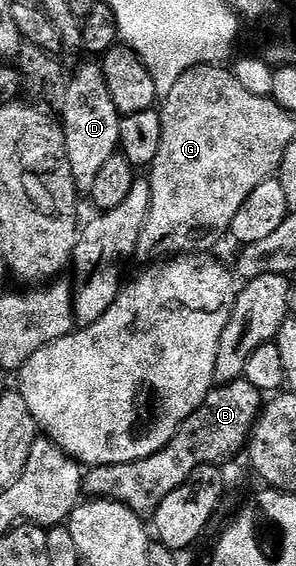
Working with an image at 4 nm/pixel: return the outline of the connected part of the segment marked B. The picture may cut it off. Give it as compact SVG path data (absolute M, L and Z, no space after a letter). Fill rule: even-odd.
M244 380L239 382L227 382L214 385L208 396L203 400L203 404L187 419L175 432L175 436L159 452L147 456L143 460L135 460L127 464L107 464L106 466L90 466L83 474L83 490L90 499L112 498L113 501L131 508L136 514L151 516L195 472L195 468L200 466L216 466L226 464L237 453L246 449L249 436L253 432L253 426L263 409L262 391L255 389L250 382Z

